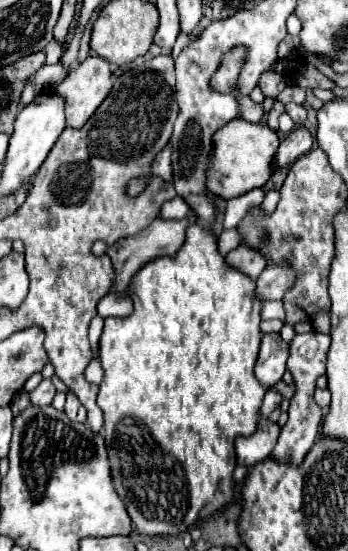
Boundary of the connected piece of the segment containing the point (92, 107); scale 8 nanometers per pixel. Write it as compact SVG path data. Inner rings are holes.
M90 54L82 64L56 86L56 94L66 102L66 126L80 128L104 102L112 90L110 64L98 54Z

